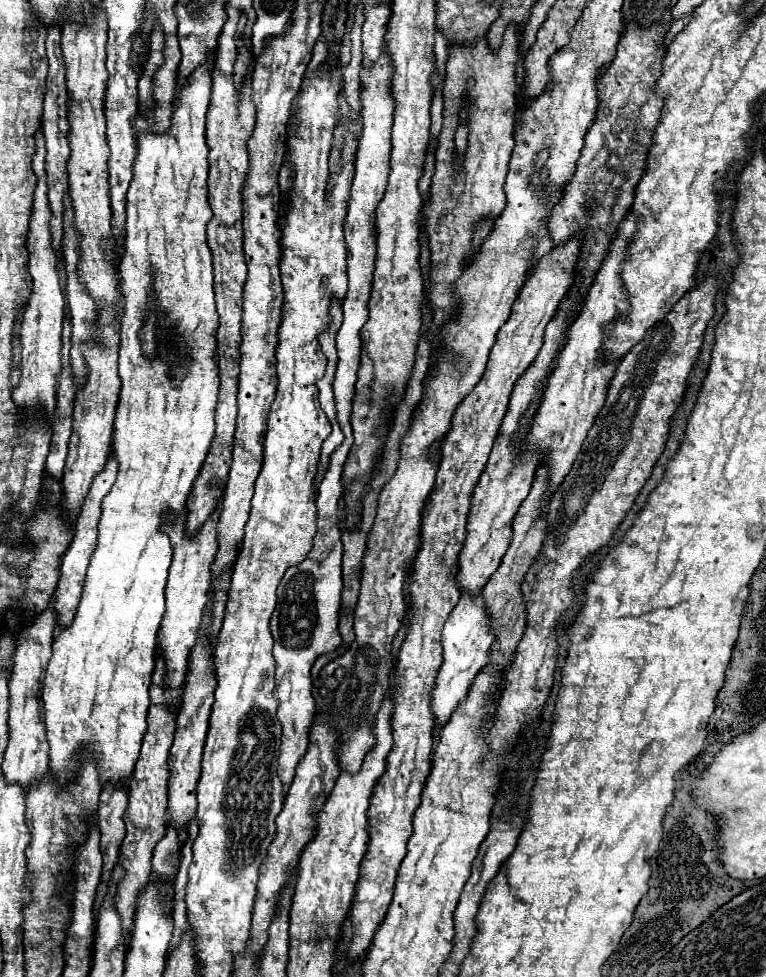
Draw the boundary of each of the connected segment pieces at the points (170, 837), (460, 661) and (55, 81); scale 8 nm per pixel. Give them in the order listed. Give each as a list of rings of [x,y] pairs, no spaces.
[[[168,827],[166,837],[156,845],[154,857],[152,857],[152,871],[158,877],[172,877],[176,873],[174,861],[176,861],[178,849],[180,849],[180,845],[178,845],[178,837],[176,837],[176,829]]]
[[[462,593],[458,605],[450,613],[444,629],[442,629],[442,649],[444,649],[444,661],[436,677],[434,693],[430,699],[430,707],[434,713],[434,727],[444,727],[454,713],[454,709],[460,705],[460,701],[466,699],[476,675],[480,669],[488,663],[486,653],[490,651],[490,633],[486,633],[486,609],[482,609],[482,595],[468,595]]]
[[[50,27],[48,37],[46,37],[46,53],[48,53],[48,81],[46,81],[46,97],[44,97],[44,117],[42,117],[42,133],[46,139],[46,173],[48,173],[48,201],[52,209],[52,219],[50,219],[50,233],[52,233],[52,247],[58,257],[58,277],[62,291],[66,291],[66,271],[64,271],[64,261],[62,261],[62,213],[64,213],[64,193],[68,189],[68,175],[66,175],[66,163],[70,157],[70,147],[68,147],[68,119],[66,119],[66,79],[64,79],[64,59],[62,59],[62,49],[60,49],[60,27]]]

